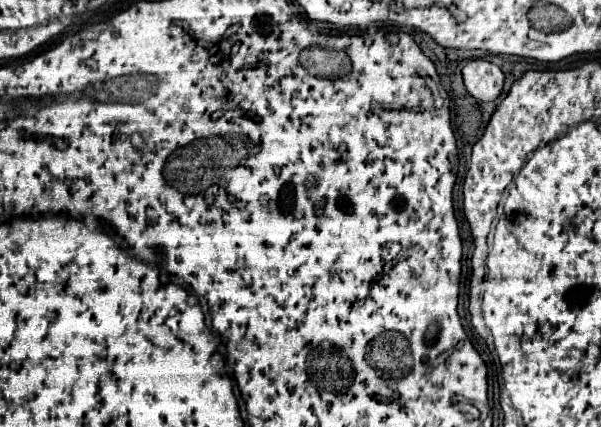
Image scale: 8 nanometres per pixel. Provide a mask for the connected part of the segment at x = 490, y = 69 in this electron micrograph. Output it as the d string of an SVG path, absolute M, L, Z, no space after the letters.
M482 58L468 60L468 64L462 70L462 78L470 96L474 96L480 102L496 100L504 86L502 70L490 60L482 60Z

